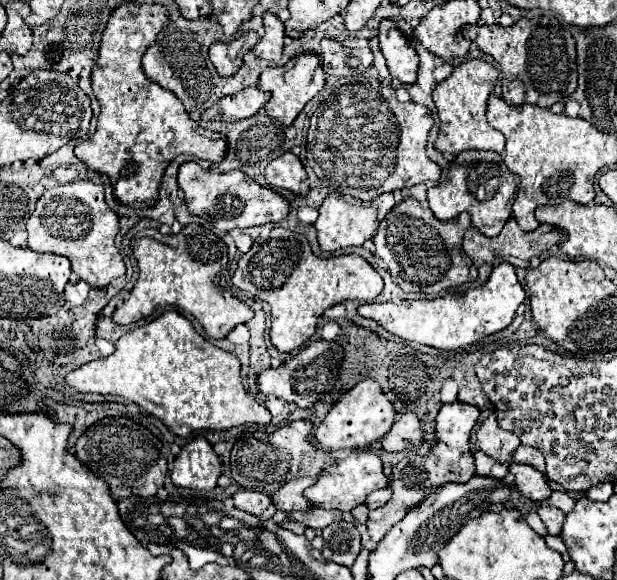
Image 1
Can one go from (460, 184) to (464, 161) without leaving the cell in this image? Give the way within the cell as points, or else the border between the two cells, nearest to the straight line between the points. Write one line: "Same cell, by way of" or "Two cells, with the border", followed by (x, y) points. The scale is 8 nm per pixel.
Same cell, by way of (460, 172)

